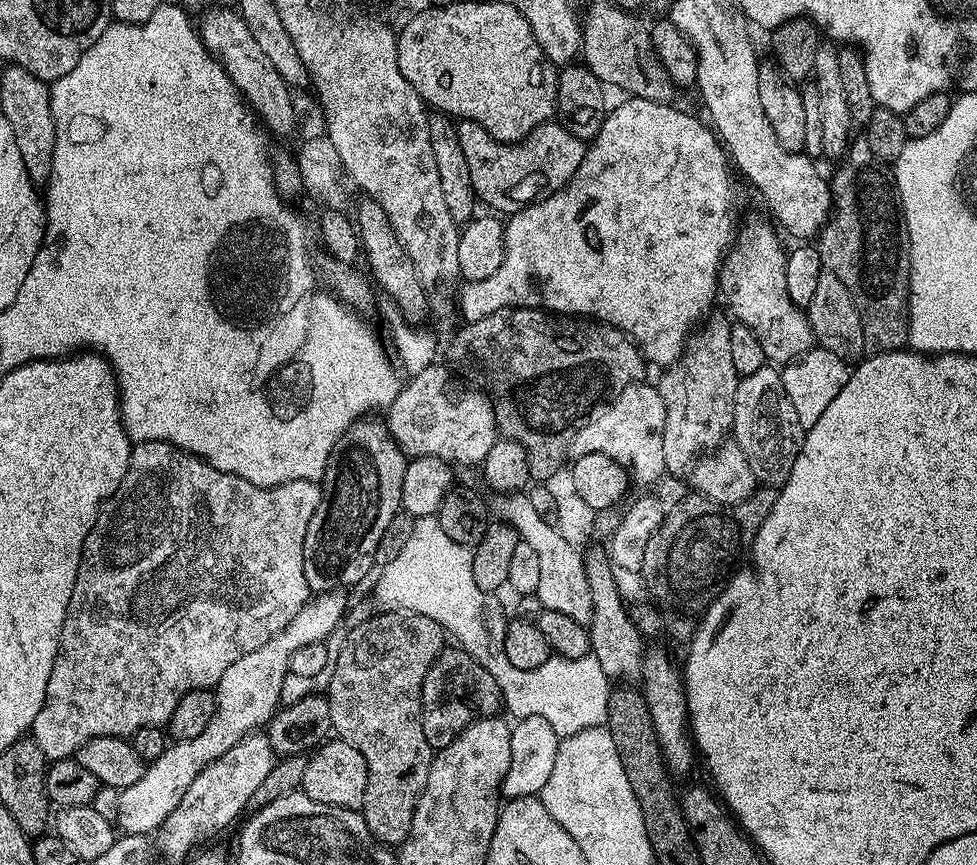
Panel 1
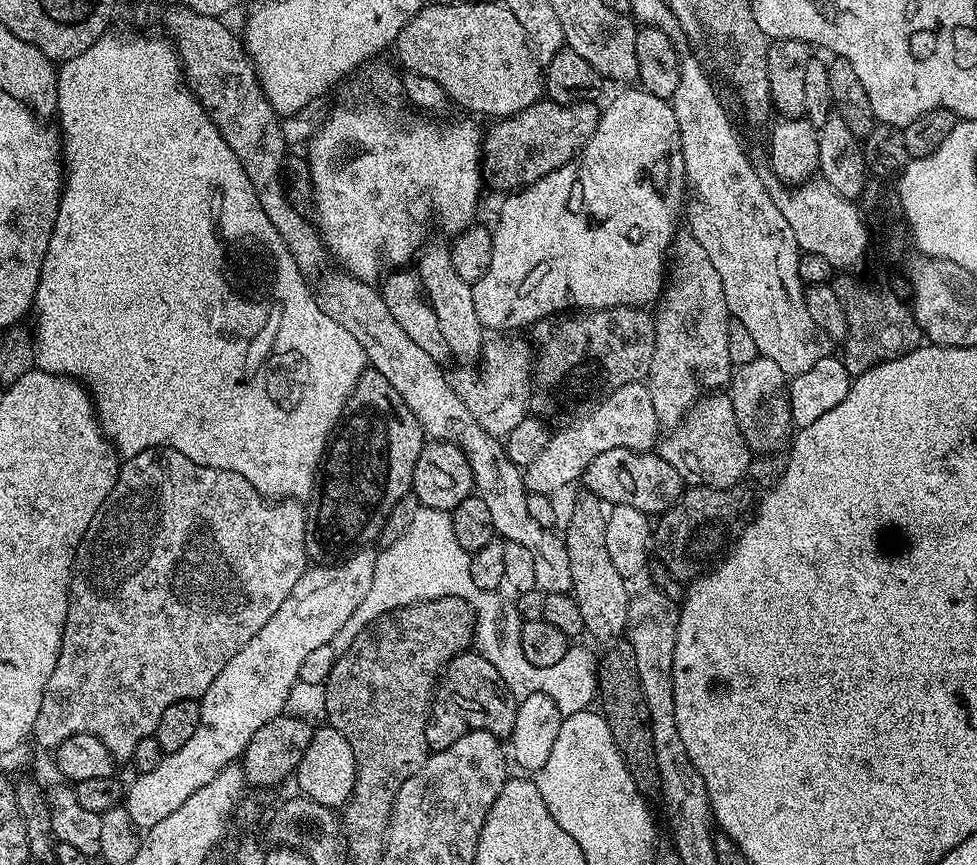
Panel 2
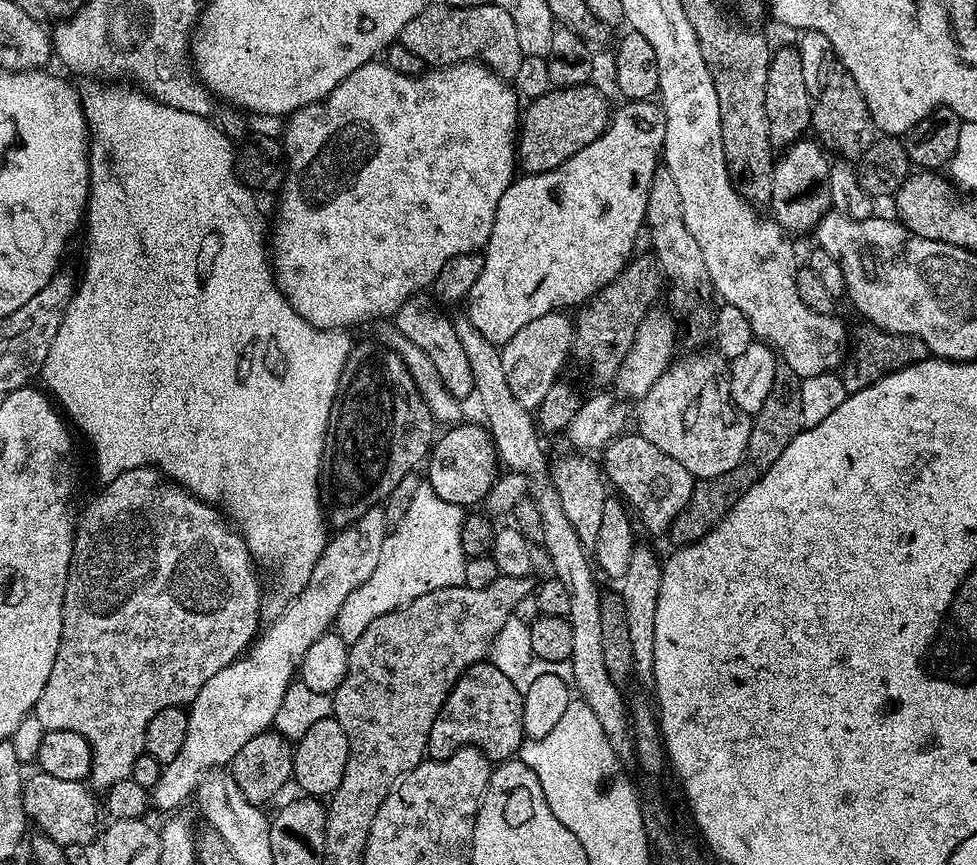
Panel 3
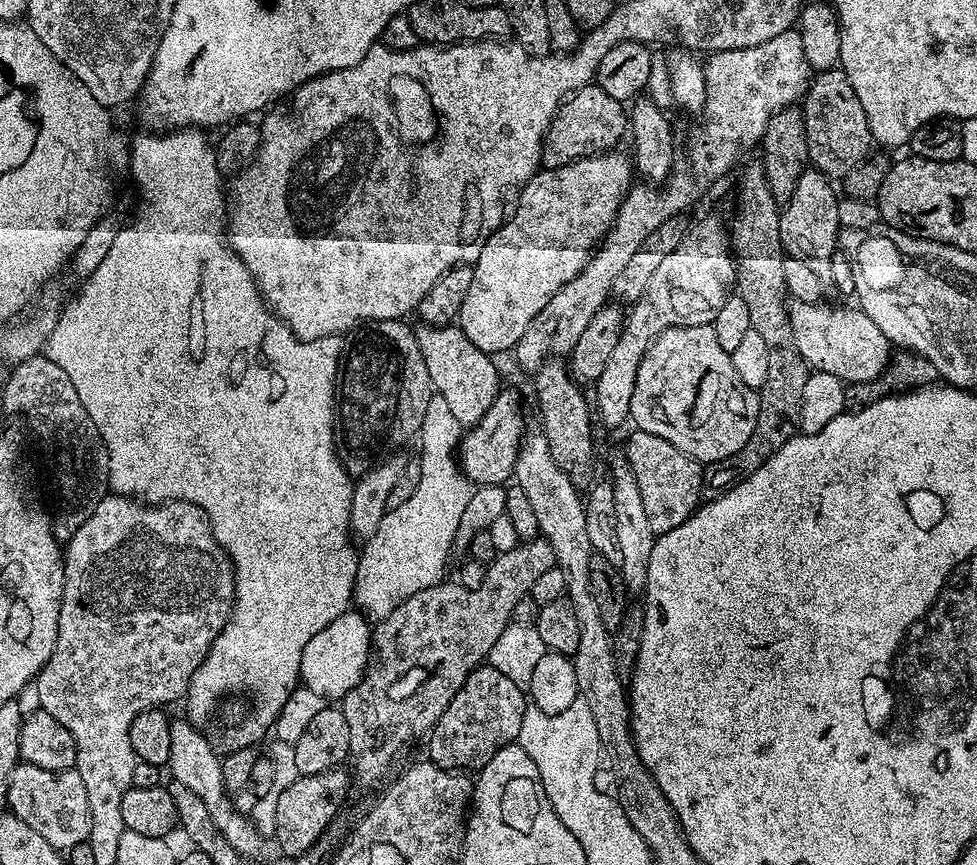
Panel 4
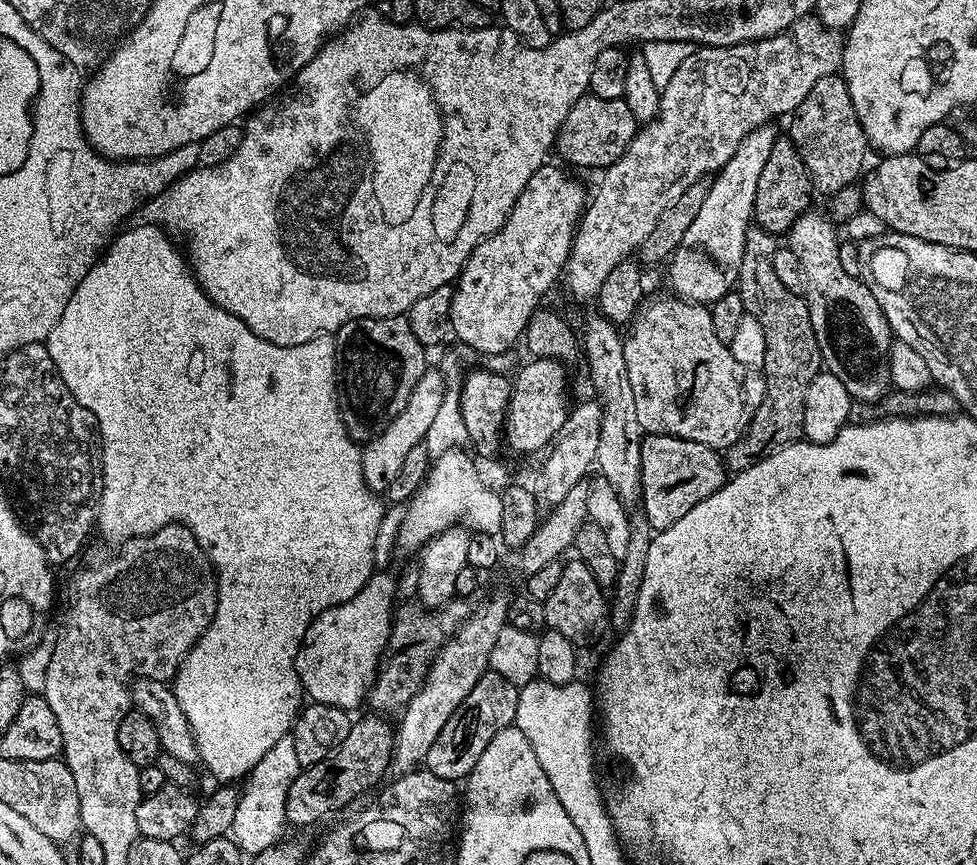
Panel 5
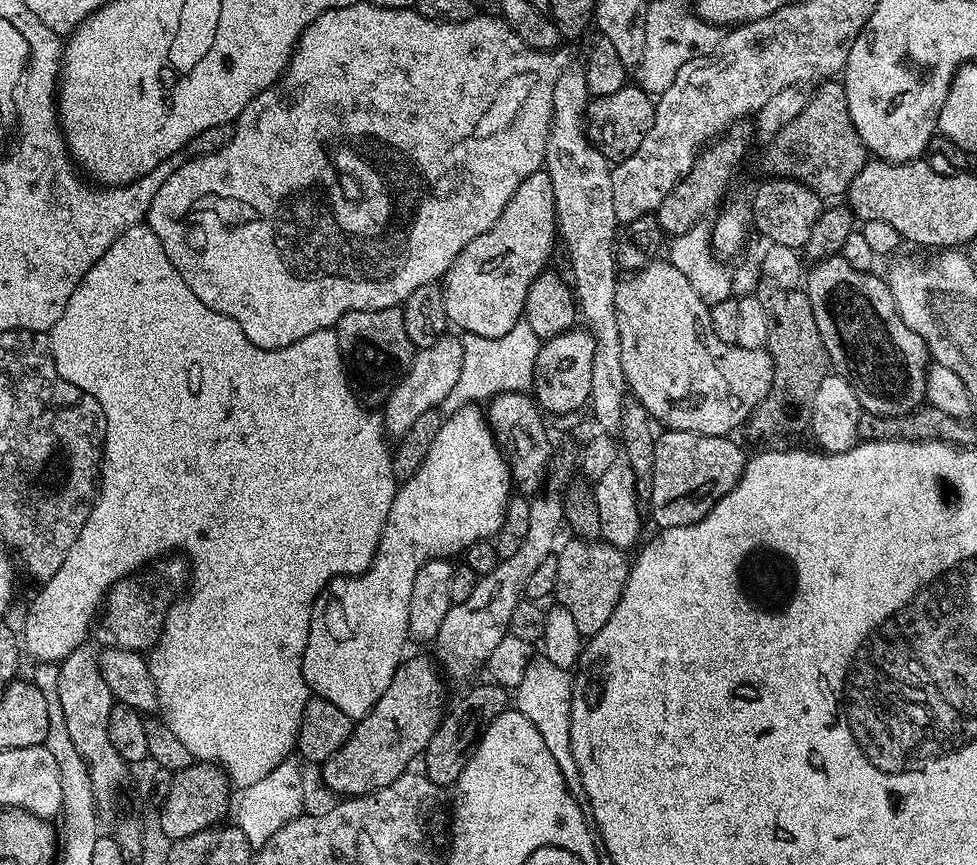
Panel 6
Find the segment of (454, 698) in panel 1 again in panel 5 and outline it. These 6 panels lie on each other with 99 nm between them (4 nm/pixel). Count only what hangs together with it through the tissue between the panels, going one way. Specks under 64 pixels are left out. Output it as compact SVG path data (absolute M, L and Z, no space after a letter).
M491 670L484 672L478 682L474 682L474 690L466 694L466 702L450 714L450 722L442 726L442 734L430 746L430 754L426 754L423 767L433 772L438 778L446 778L453 782L463 781L474 770L474 762L482 758L482 750L490 746L490 738L498 734L498 730L513 727L518 710L517 685L511 684L502 674Z

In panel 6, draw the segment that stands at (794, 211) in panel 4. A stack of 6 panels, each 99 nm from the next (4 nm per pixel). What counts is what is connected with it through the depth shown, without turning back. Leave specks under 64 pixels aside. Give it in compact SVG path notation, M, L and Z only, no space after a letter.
M839 254L817 260L811 267L806 272L806 291L831 371L850 382L861 409L869 416L915 412L925 403L930 353L922 337L902 322L887 279L854 270Z

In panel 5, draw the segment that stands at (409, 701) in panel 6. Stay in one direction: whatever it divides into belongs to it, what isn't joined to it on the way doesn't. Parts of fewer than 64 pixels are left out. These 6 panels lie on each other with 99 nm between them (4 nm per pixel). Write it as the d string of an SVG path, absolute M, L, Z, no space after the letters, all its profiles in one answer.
M372 716L357 719L350 734L346 734L342 746L338 746L334 754L322 758L322 762L307 765L294 779L285 800L285 818L289 825L297 824L300 828L308 828L311 824L326 819L331 812L354 803L363 792L370 791L386 776L388 764L392 761L394 728L384 721L387 719Z

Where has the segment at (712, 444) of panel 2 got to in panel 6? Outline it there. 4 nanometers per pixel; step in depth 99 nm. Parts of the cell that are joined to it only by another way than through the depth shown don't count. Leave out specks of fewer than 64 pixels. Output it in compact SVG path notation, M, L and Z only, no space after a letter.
M657 258L651 264L639 268L638 271L625 275L616 285L614 294L614 310L618 318L618 338L622 338L622 370L624 379L628 382L627 391L643 406L657 425L663 426L668 430L678 432L694 432L698 436L728 436L736 427L743 425L751 417L770 390L774 382L774 362L772 355L768 353L767 347L762 348L742 348L739 344L727 344L710 330L709 305L705 304L704 299L690 286L690 281L686 279L686 274L682 270L675 268L667 259Z

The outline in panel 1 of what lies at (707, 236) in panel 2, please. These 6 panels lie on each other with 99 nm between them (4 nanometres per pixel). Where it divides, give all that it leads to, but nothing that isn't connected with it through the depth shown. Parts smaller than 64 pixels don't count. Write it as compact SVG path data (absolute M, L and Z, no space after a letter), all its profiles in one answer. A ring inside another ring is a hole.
M756 220L753 224L746 225L741 232L739 229L720 265L718 288L722 293L722 300L724 296L728 303L727 311L733 317L736 315L735 319L747 326L754 338L758 338L758 342L762 342L765 357L783 366L791 364L811 350L814 341L807 315L787 293L786 270L783 263L780 263L785 259L786 248L780 245L781 233L769 224L764 220ZM764 260L777 260L777 264L768 264L764 268Z

